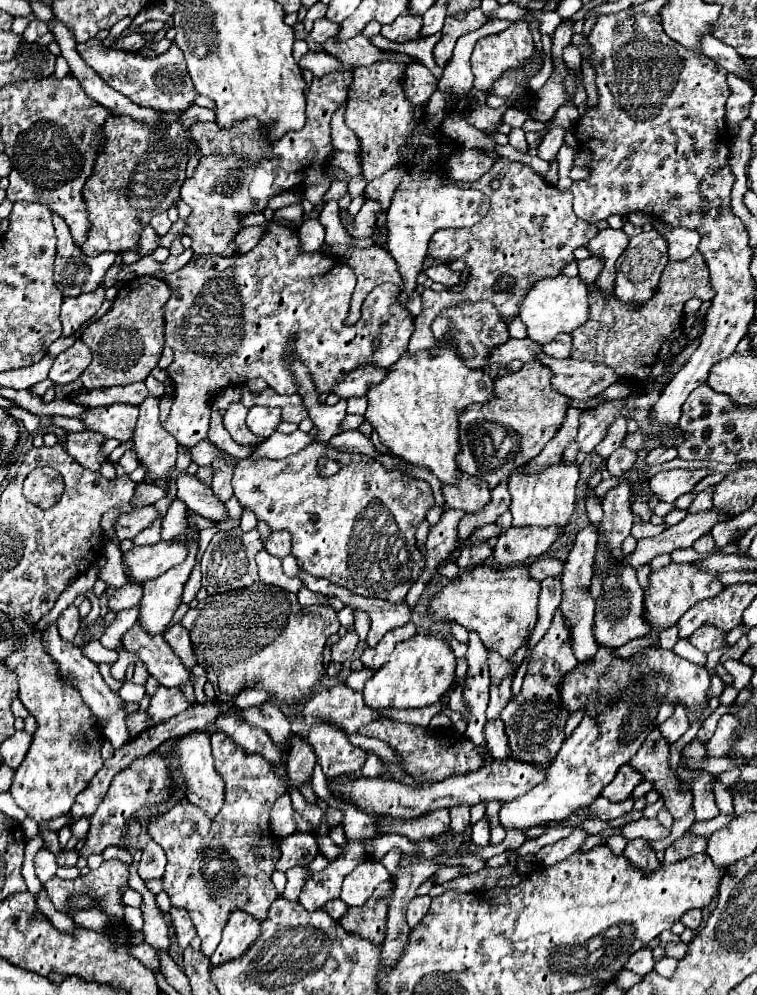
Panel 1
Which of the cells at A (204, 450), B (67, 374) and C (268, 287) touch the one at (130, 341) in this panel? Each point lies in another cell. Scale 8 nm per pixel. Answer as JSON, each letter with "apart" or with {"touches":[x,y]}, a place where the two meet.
{"A":"apart","B":{"touches":[91,358]},"C":{"touches":[163,311]}}

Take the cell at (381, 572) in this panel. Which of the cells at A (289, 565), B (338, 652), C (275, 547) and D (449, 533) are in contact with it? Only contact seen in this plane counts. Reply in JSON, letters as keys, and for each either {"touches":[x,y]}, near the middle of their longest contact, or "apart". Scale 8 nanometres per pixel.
{"A":{"touches":[298,561]},"B":"apart","C":{"touches":[290,534]},"D":{"touches":[417,579]}}

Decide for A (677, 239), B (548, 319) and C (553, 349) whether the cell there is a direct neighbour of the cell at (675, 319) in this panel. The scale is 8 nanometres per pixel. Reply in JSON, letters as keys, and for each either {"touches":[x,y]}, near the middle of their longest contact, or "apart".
{"A":{"touches":[684,259]},"B":{"touches":[589,311]},"C":{"touches":[573,345]}}

